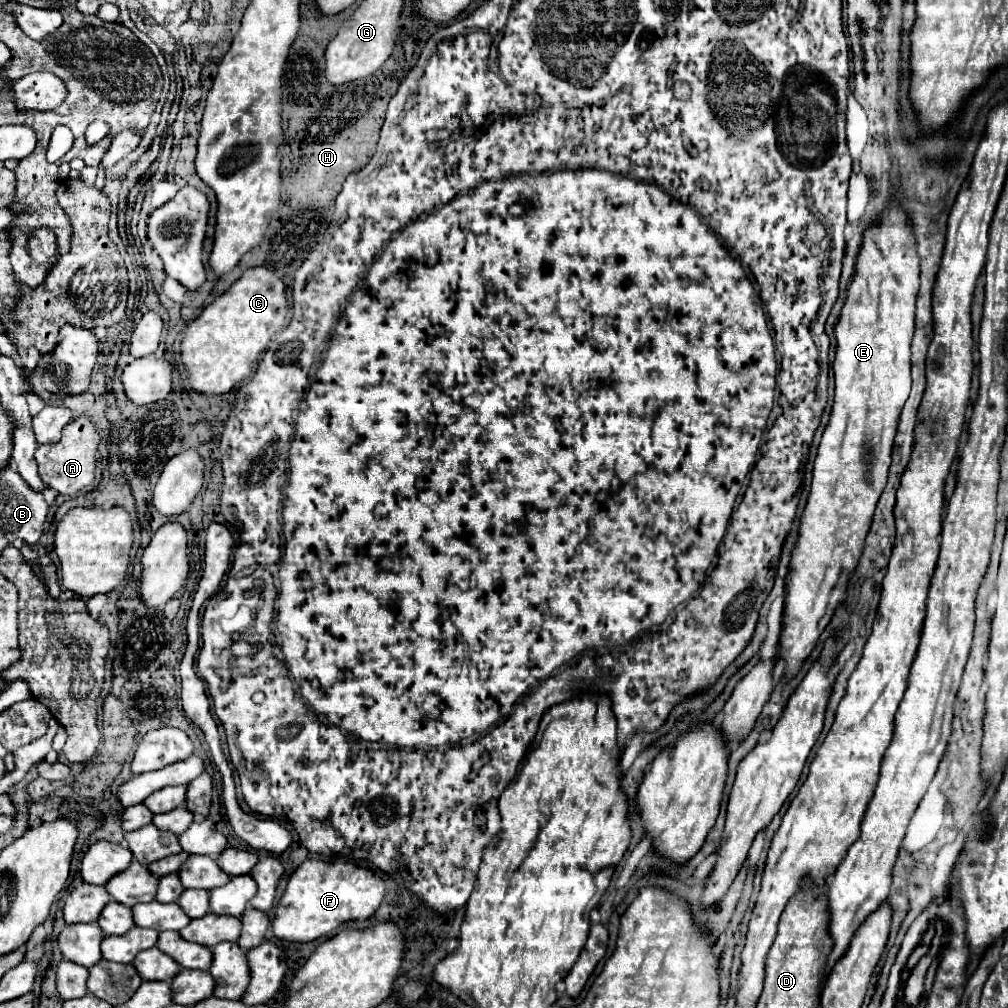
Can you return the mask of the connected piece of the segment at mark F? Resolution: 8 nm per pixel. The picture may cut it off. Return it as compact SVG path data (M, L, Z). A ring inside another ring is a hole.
M307 859L289 877L287 889L277 905L273 933L277 939L307 943L329 935L343 921L367 919L375 913L385 897L385 881L369 867L345 865L341 861Z

